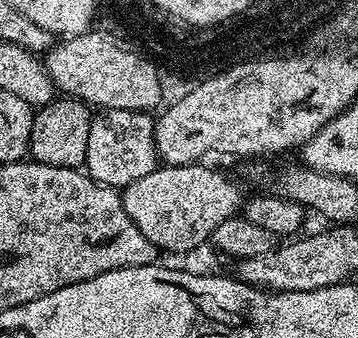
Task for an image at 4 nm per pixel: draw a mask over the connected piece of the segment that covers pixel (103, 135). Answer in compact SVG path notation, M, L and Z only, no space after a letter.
M101 109L94 114L91 121L91 134L87 137L87 157L83 167L89 178L102 187L123 189L139 177L157 170L159 156L155 145L152 114L127 109Z

